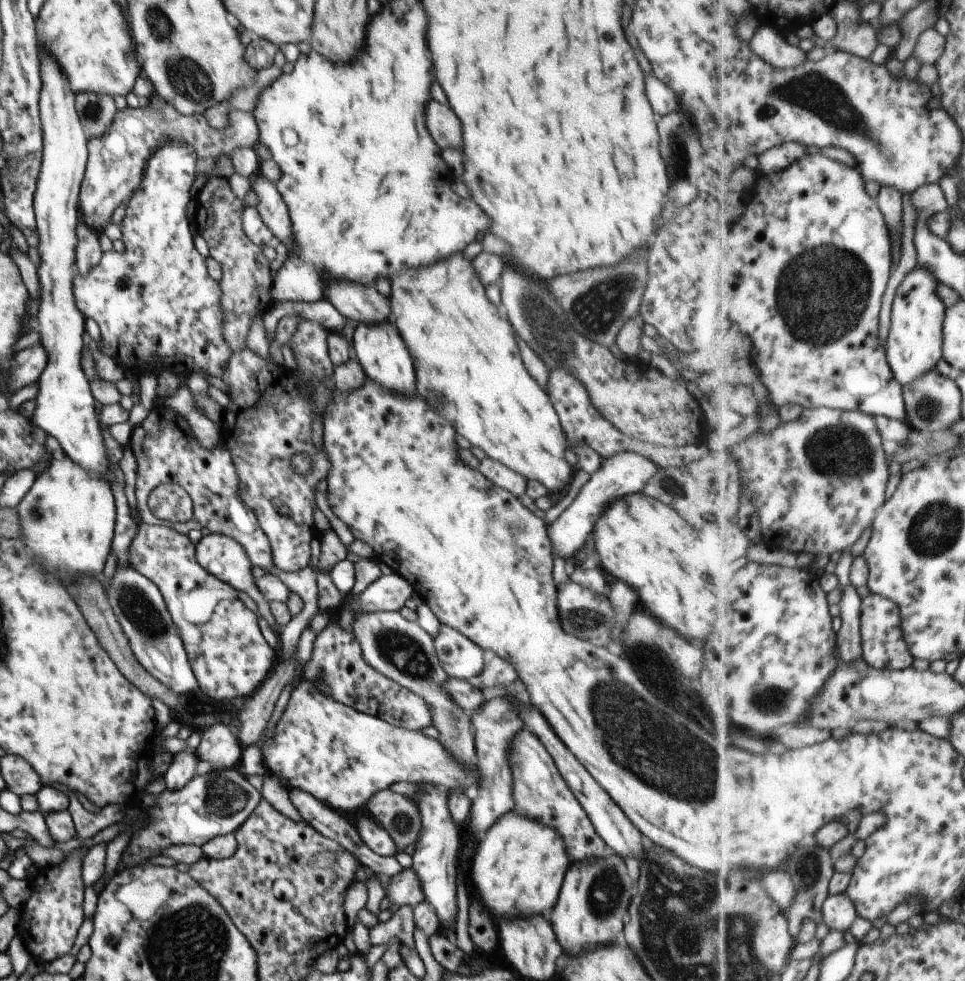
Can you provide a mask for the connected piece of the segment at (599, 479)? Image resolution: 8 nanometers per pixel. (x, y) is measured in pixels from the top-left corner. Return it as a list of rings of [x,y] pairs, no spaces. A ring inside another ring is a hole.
[[[618,452],[608,458],[601,458],[600,468],[582,486],[574,498],[574,502],[565,508],[564,512],[547,529],[550,542],[552,542],[554,558],[564,558],[564,560],[572,558],[580,548],[585,546],[588,536],[594,532],[594,526],[600,520],[600,516],[604,514],[604,510],[612,502],[616,502],[624,496],[642,492],[644,485],[658,471],[658,464],[654,464],[654,460],[648,460],[638,452]]]

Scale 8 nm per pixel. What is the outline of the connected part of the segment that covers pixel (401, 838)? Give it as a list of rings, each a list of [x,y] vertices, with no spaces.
[[[392,789],[380,790],[372,794],[372,798],[366,802],[366,806],[374,821],[378,822],[396,843],[396,855],[404,852],[409,844],[414,844],[422,830],[422,820],[417,804],[401,794],[392,792]]]

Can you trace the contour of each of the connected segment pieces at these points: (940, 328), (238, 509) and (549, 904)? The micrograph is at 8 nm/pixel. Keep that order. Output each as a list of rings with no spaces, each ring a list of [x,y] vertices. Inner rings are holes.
[[[916,266],[904,278],[902,284],[896,290],[896,297],[892,307],[891,330],[887,340],[888,358],[890,366],[896,375],[896,378],[903,384],[912,384],[918,378],[926,376],[926,374],[937,370],[940,360],[945,358],[945,324],[948,312],[948,306],[945,300],[938,294],[938,286],[940,286],[938,278],[934,272],[930,272],[930,268],[922,268]]]
[[[154,405],[149,415],[134,427],[128,446],[137,462],[135,495],[137,512],[142,522],[150,525],[164,524],[184,535],[187,535],[190,530],[204,530],[207,527],[214,534],[224,534],[234,538],[246,550],[254,566],[262,568],[266,573],[275,567],[268,536],[260,528],[254,511],[240,500],[239,478],[225,435],[216,448],[206,450],[198,444],[196,435],[184,417],[167,406]],[[164,483],[180,485],[191,497],[193,515],[188,522],[164,521],[156,518],[148,508],[150,493]]]
[[[514,810],[506,812],[502,818],[498,818],[487,830],[479,841],[478,852],[473,857],[469,869],[469,885],[471,891],[476,892],[477,898],[484,904],[484,908],[494,916],[494,919],[502,918],[530,918],[534,914],[542,914],[548,908],[554,908],[558,894],[562,886],[566,871],[572,864],[562,836],[536,820],[530,820],[526,816],[516,814]]]

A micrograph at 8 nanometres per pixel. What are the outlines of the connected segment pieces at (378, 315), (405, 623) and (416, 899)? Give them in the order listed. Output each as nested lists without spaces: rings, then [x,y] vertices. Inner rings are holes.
[[[328,282],[324,290],[326,300],[350,320],[354,327],[358,324],[380,324],[392,319],[388,300],[374,288],[350,282]]]
[[[400,611],[366,612],[358,614],[351,627],[354,638],[358,640],[362,649],[362,658],[372,667],[388,678],[398,682],[400,686],[412,690],[430,708],[432,714],[432,726],[438,730],[438,741],[444,748],[448,748],[448,754],[452,754],[460,766],[475,766],[477,752],[473,733],[472,720],[458,704],[450,700],[448,692],[442,690],[444,682],[449,676],[442,668],[434,638],[430,636],[417,621],[406,620]]]
[[[402,869],[393,876],[386,886],[385,897],[396,906],[415,907],[425,900],[420,880],[416,878],[414,870]]]

